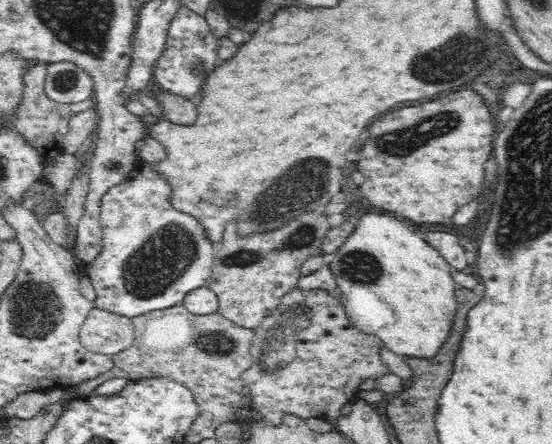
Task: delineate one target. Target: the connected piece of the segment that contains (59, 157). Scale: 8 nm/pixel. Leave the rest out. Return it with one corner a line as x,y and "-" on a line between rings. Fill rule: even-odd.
61,150
50,160
50,166
43,168
43,177
52,188
62,196
66,196
72,179
77,175
81,162
74,155

